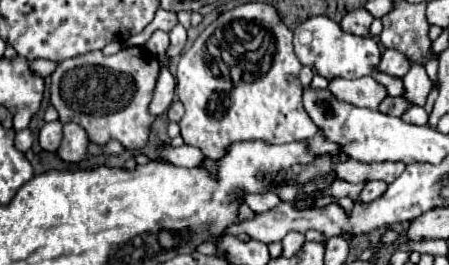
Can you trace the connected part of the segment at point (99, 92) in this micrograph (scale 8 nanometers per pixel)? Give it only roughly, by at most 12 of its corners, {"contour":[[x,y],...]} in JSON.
{"contour":[[145,48],[59,62],[51,104],[91,142],[147,144],[159,62]]}

